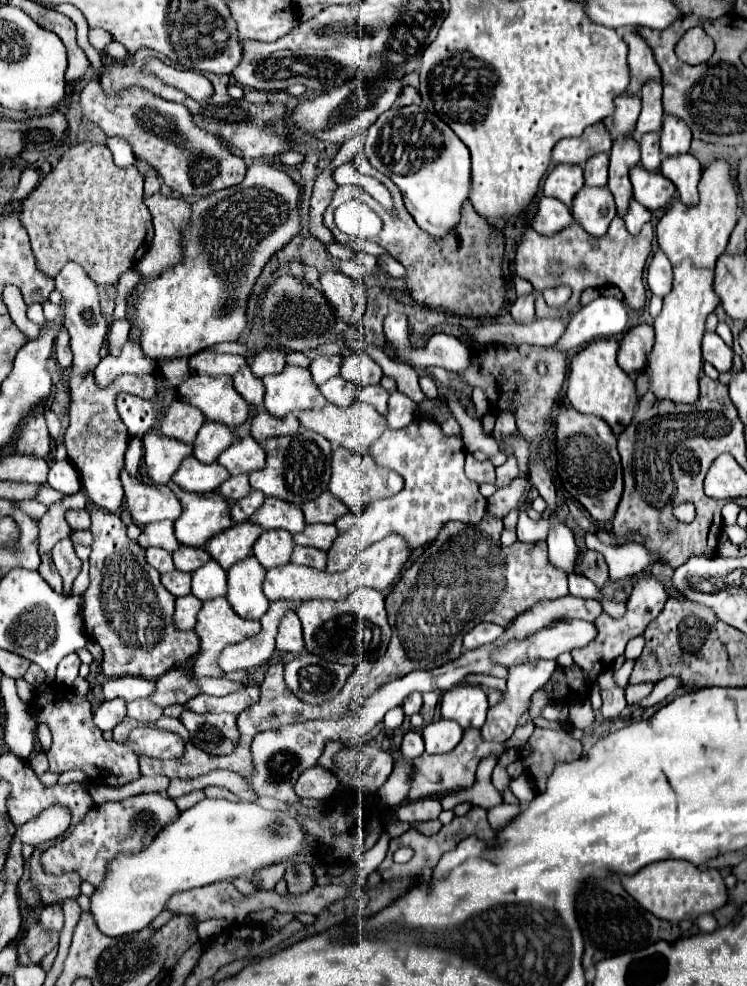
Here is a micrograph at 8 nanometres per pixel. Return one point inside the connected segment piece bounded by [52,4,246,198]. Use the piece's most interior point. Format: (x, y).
(162, 133)

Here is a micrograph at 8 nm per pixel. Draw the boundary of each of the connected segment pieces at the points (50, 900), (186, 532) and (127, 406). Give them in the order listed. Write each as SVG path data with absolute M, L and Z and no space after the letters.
M44 846L34 848L34 854L30 856L30 880L34 884L34 888L40 894L42 904L50 906L50 904L64 904L66 900L74 900L80 896L80 878L76 874L68 874L66 878L54 878L50 874L44 874L38 858L40 852L44 850Z
M172 480L168 482L168 488L172 488L182 504L182 514L178 520L174 520L174 532L180 544L204 546L206 540L216 534L216 530L232 526L230 506L222 496L186 492Z
M166 388L158 398L152 398L152 400L144 400L132 394L120 394L116 400L116 406L128 432L140 438L144 432L160 426L160 418L166 406L172 404L172 398L176 398L174 388Z

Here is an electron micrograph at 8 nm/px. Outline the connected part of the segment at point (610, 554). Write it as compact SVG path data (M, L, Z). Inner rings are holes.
M588 533L585 536L585 544L588 549L604 554L608 568L610 568L612 582L624 580L626 576L636 576L660 560L656 552L650 552L648 548L640 544L610 546L602 544L594 533Z

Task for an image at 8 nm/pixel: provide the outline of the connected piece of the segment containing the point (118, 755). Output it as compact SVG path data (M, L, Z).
M40 690L34 694L30 706L34 706L36 726L46 724L52 732L52 748L46 752L50 772L62 774L66 770L82 770L92 784L98 786L126 786L138 780L140 774L140 756L150 758L178 758L184 752L184 742L180 736L156 728L136 728L130 732L124 744L106 742L102 732L92 726L92 706L86 696L68 692L62 700L48 704L48 692Z

